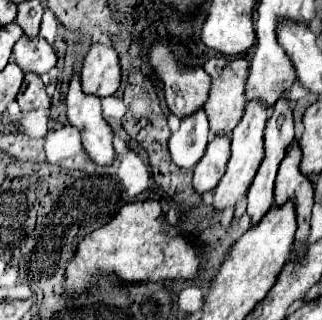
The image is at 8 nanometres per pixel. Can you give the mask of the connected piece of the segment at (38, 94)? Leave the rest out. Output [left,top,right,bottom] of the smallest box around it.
[17,74,51,112]

